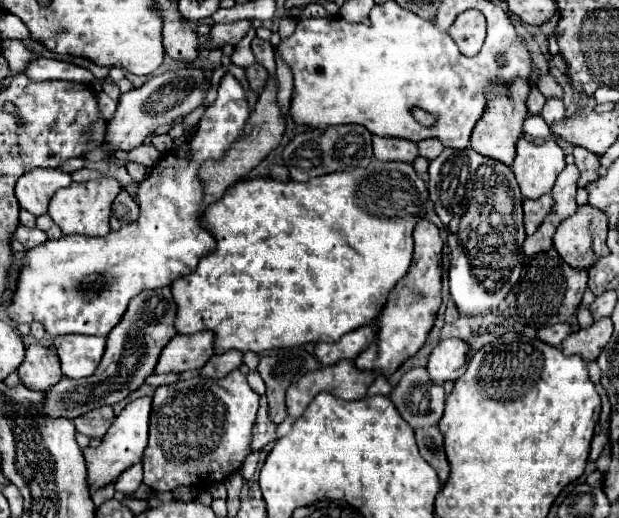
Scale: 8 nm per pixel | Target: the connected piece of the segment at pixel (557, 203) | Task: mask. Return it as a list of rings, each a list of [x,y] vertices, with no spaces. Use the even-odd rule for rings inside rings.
[[[568,165],[556,179],[552,197],[554,197],[554,225],[562,223],[566,217],[574,215],[576,205],[576,181],[578,181],[578,169],[576,165]]]

